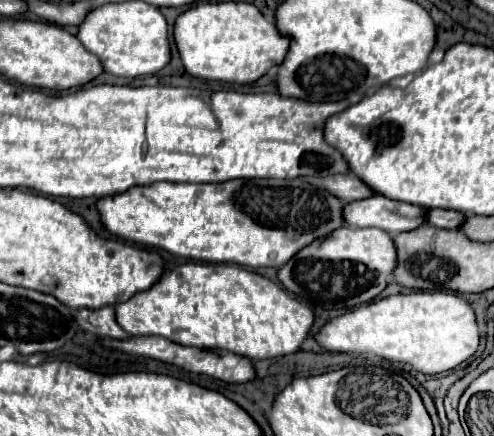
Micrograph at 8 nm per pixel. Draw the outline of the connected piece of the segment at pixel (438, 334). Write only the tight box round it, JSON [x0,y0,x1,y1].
[316,293,478,373]

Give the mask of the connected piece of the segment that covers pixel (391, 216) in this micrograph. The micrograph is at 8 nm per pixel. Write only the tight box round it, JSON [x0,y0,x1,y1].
[342,195,426,235]

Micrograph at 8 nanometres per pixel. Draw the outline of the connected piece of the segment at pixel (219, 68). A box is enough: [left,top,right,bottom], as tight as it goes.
[174,1,288,83]

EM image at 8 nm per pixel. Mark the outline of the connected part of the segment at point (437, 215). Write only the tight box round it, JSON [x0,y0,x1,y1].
[428,209,464,229]

